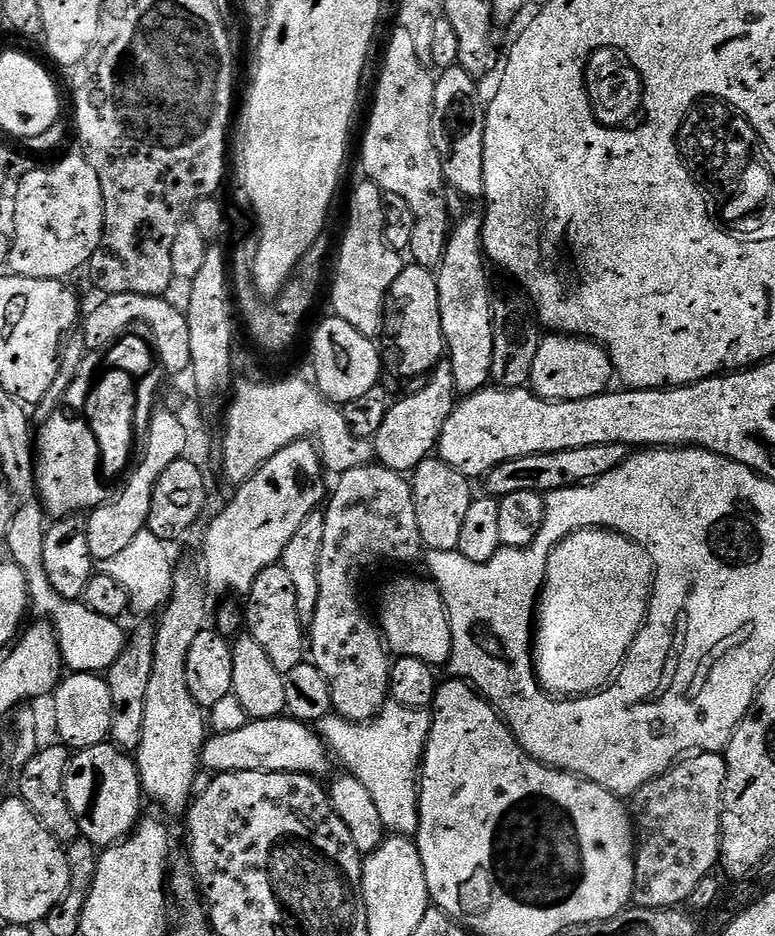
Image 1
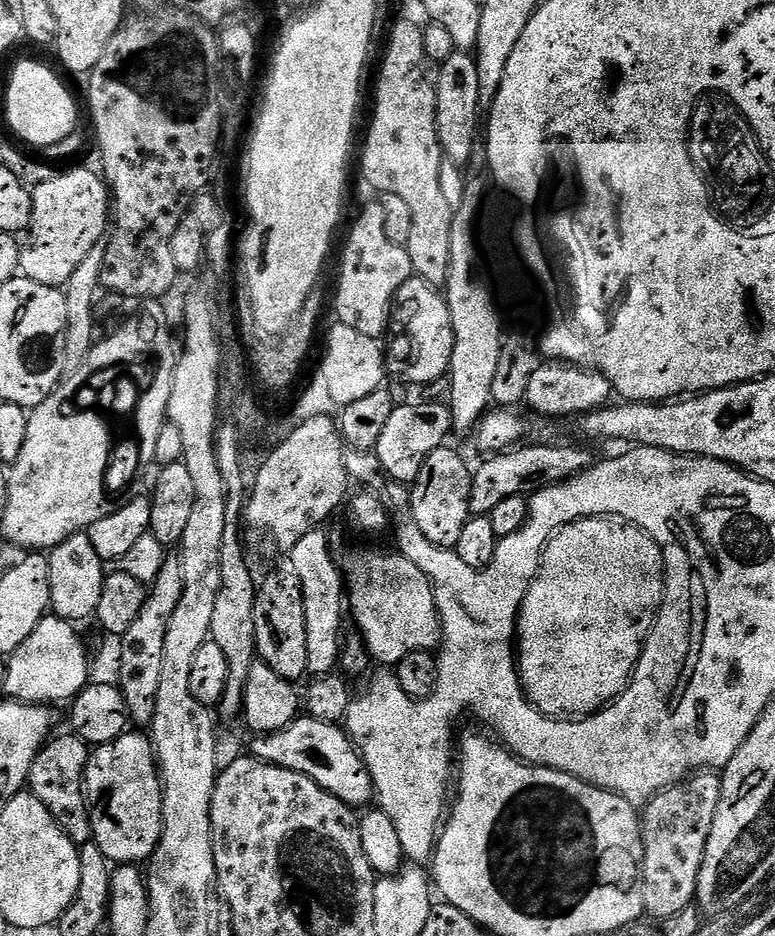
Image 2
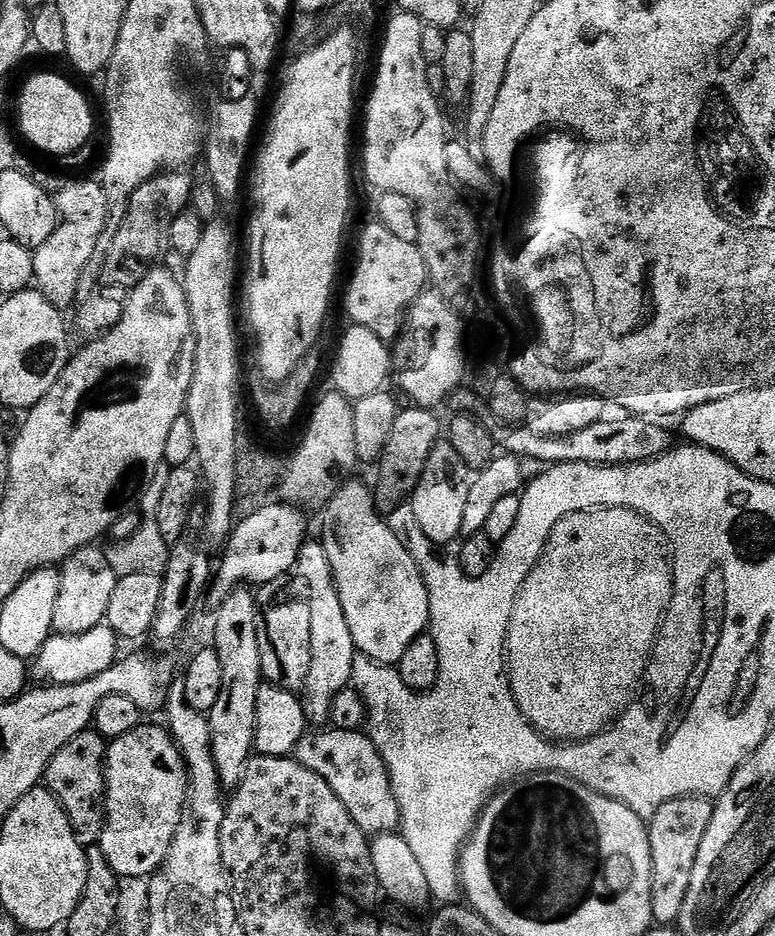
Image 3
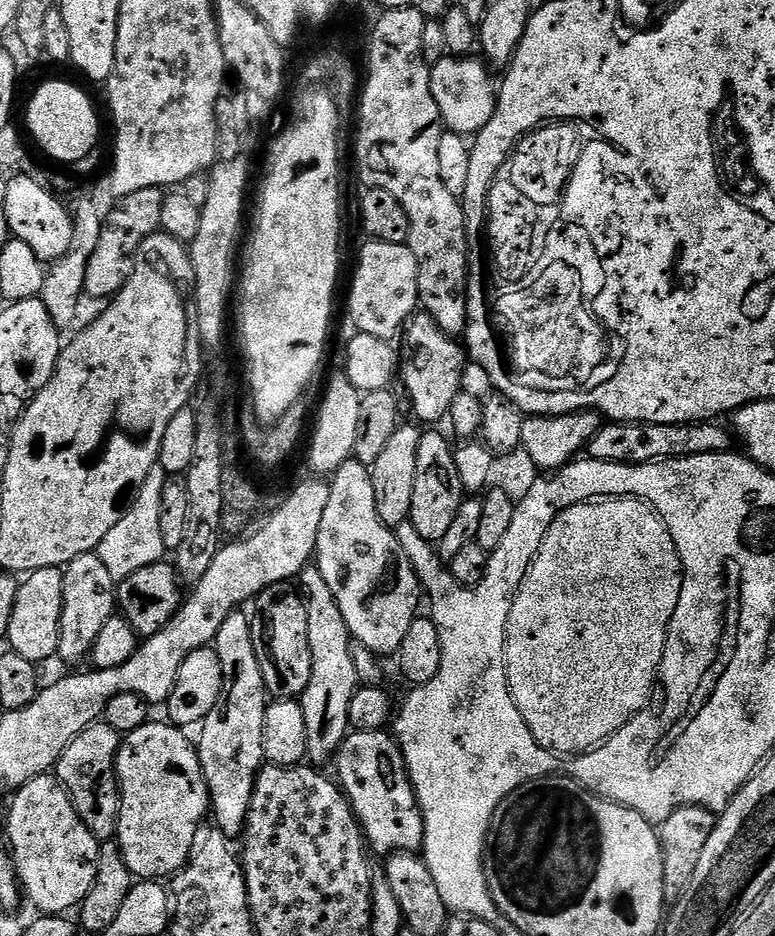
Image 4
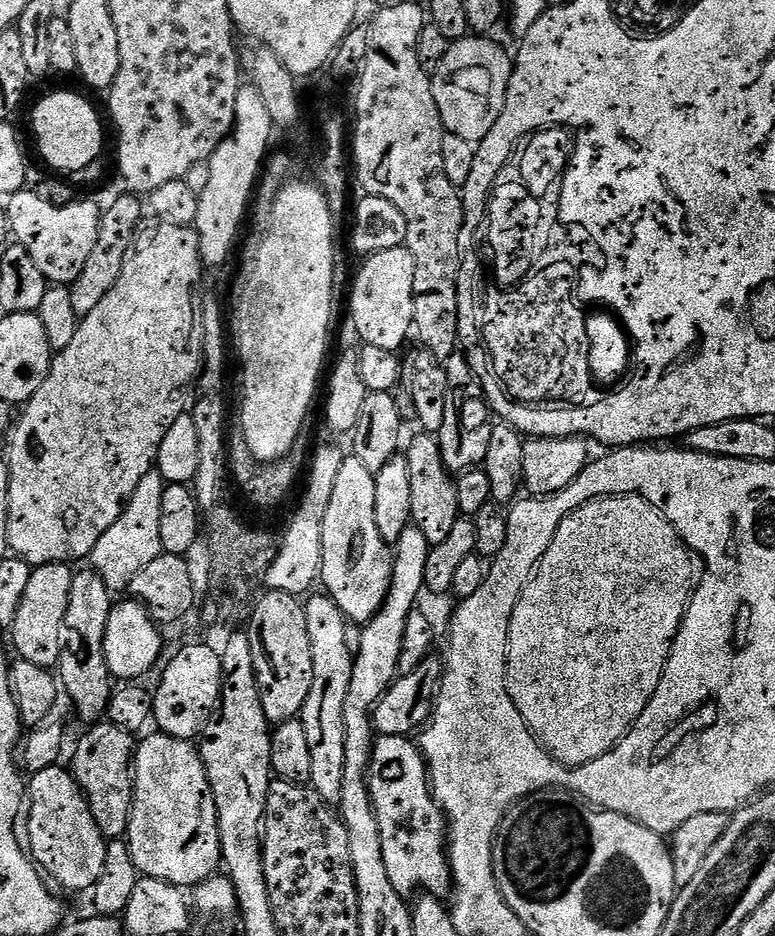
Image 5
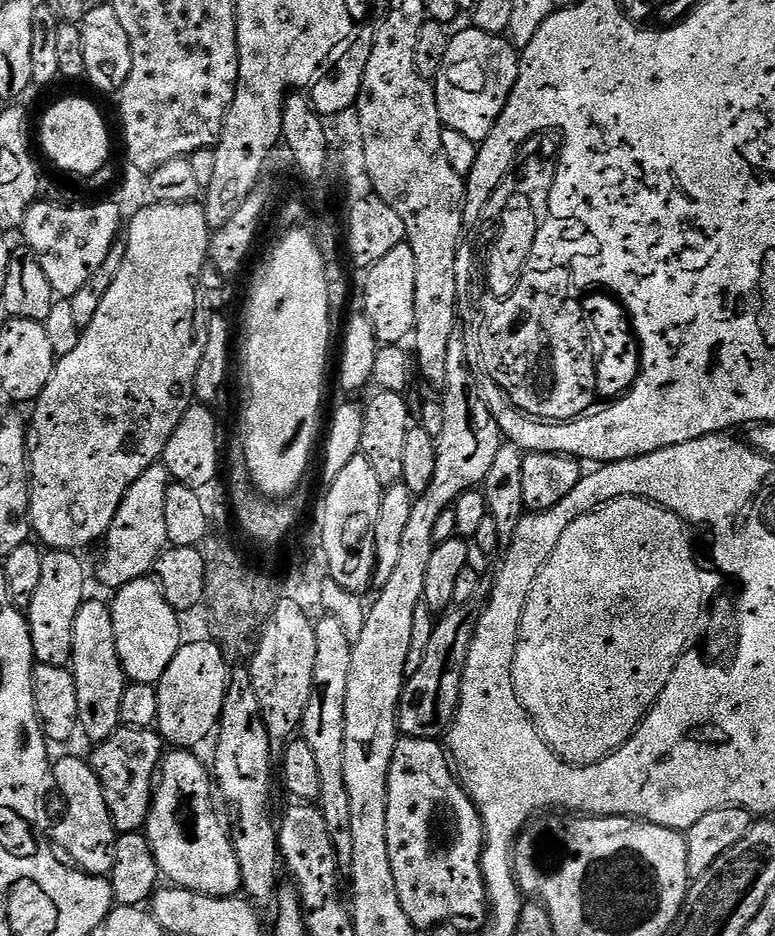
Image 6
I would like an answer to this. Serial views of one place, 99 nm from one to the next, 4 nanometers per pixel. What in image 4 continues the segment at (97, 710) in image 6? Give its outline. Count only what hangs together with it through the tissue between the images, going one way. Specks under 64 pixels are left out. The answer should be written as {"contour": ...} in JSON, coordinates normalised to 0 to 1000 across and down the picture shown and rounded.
{"contour":[[[112,590],[92,598],[81,608],[81,613],[83,651],[77,661],[77,694],[75,701],[76,704],[83,704],[88,709],[103,709],[107,705],[112,706],[117,702],[126,677],[132,677],[137,665],[151,653],[150,630],[152,622],[142,613],[142,609],[137,609],[137,605],[132,605],[132,596],[126,596],[123,590]]]}

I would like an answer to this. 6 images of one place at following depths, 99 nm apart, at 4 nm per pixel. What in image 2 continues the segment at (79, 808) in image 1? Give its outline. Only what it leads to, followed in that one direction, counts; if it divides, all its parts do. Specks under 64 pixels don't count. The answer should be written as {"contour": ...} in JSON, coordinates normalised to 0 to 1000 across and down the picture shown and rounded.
{"contour":[[[174,781],[161,782],[147,793],[123,796],[108,821],[108,848],[114,853],[119,896],[150,925],[181,925],[195,920],[212,886],[212,842],[206,839],[201,803],[196,800],[195,790],[190,785],[179,786]]]}

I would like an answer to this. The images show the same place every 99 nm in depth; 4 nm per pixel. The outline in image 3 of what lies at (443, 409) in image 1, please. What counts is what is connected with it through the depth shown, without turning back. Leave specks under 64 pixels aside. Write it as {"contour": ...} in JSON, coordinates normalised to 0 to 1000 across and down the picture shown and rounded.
{"contour":[[[526,434],[526,437],[511,441],[507,457],[488,493],[490,510],[483,516],[483,529],[492,544],[505,545],[523,537],[539,519],[550,489],[555,489],[555,481],[560,481],[570,466],[568,449],[563,442],[561,439],[541,434]]]}

